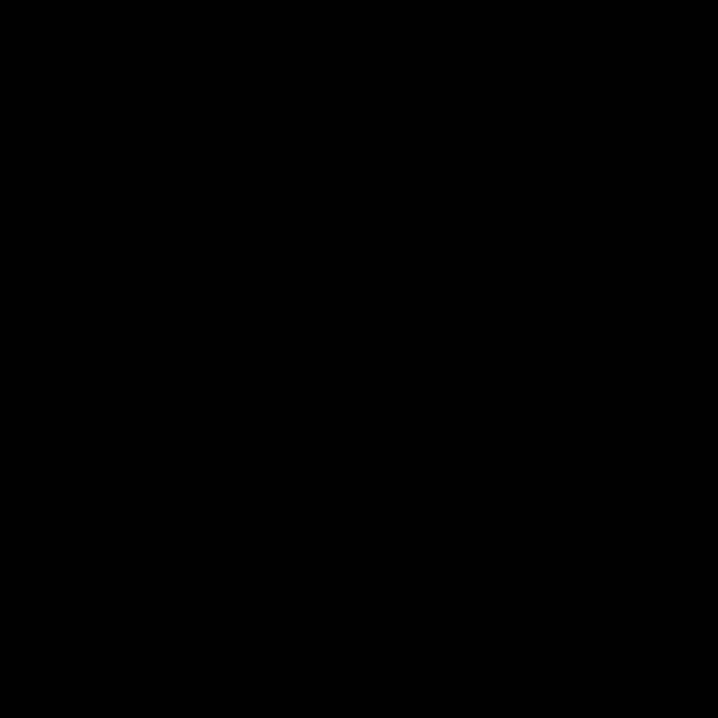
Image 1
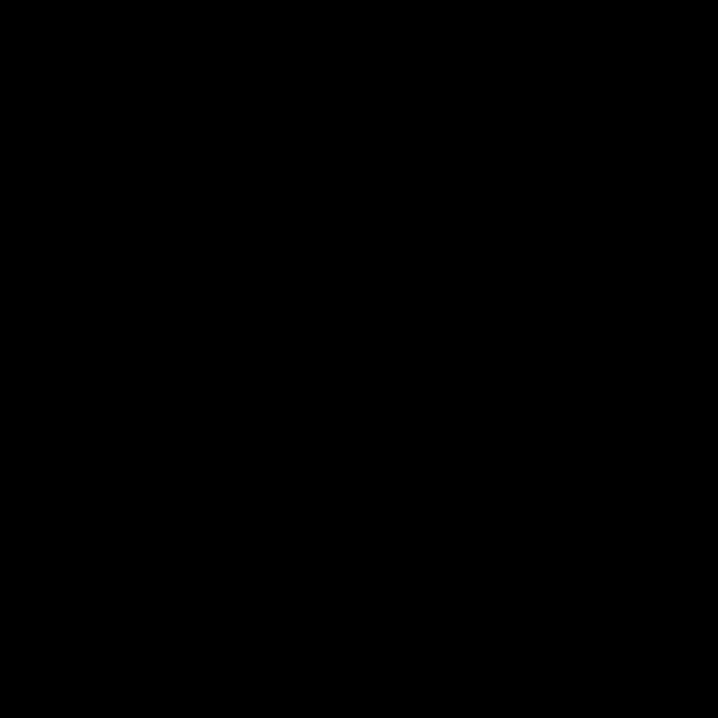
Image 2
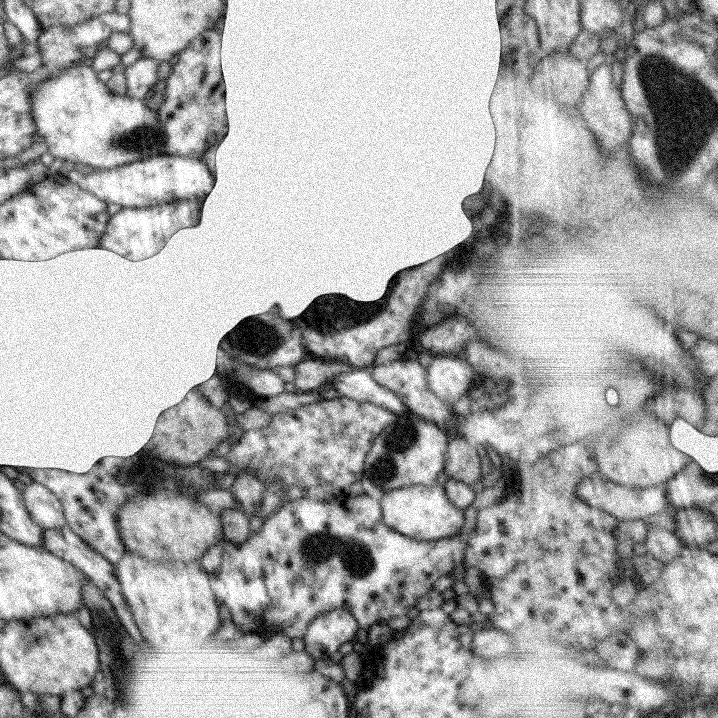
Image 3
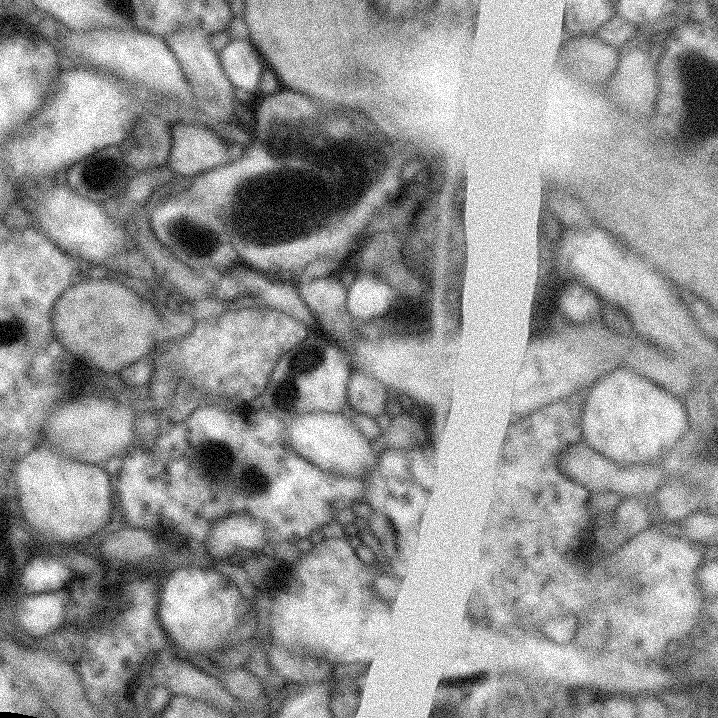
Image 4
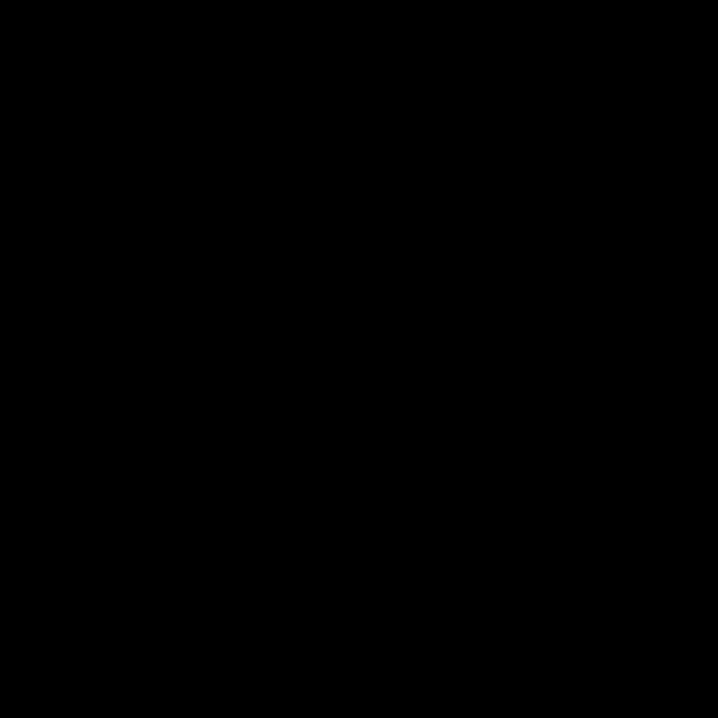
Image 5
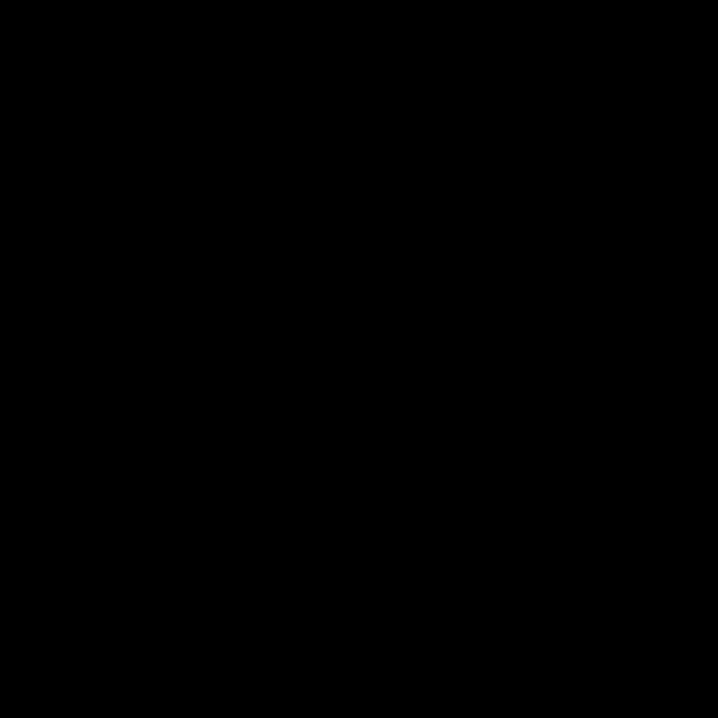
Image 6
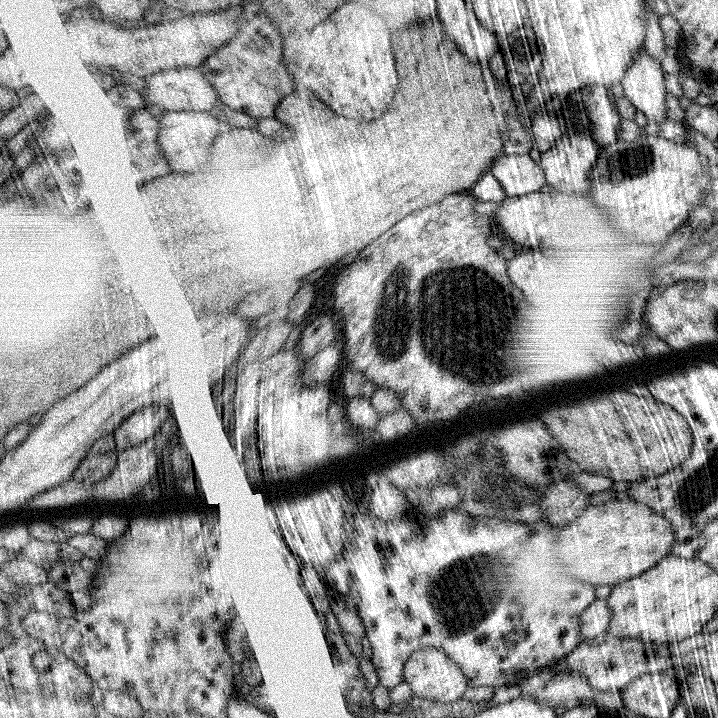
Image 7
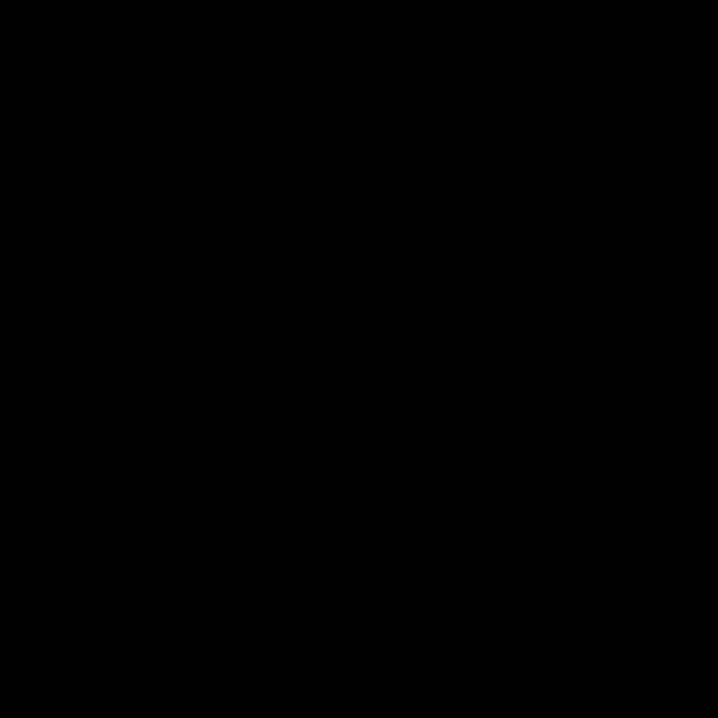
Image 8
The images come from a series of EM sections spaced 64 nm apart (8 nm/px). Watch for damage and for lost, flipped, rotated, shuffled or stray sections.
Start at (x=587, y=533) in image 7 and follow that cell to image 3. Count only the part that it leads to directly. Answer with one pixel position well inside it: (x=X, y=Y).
(x=164, y=525)

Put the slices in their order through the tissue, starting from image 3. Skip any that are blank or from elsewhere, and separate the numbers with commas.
3, 4, 7

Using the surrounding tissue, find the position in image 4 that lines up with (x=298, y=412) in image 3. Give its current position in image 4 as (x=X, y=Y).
(x=221, y=321)

